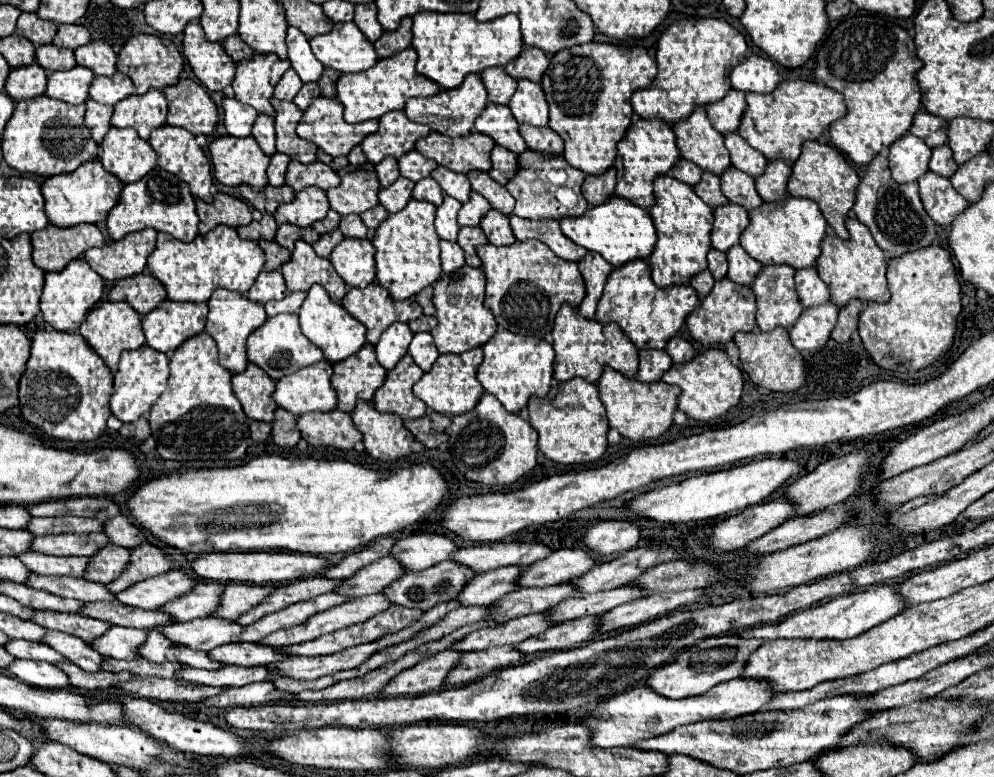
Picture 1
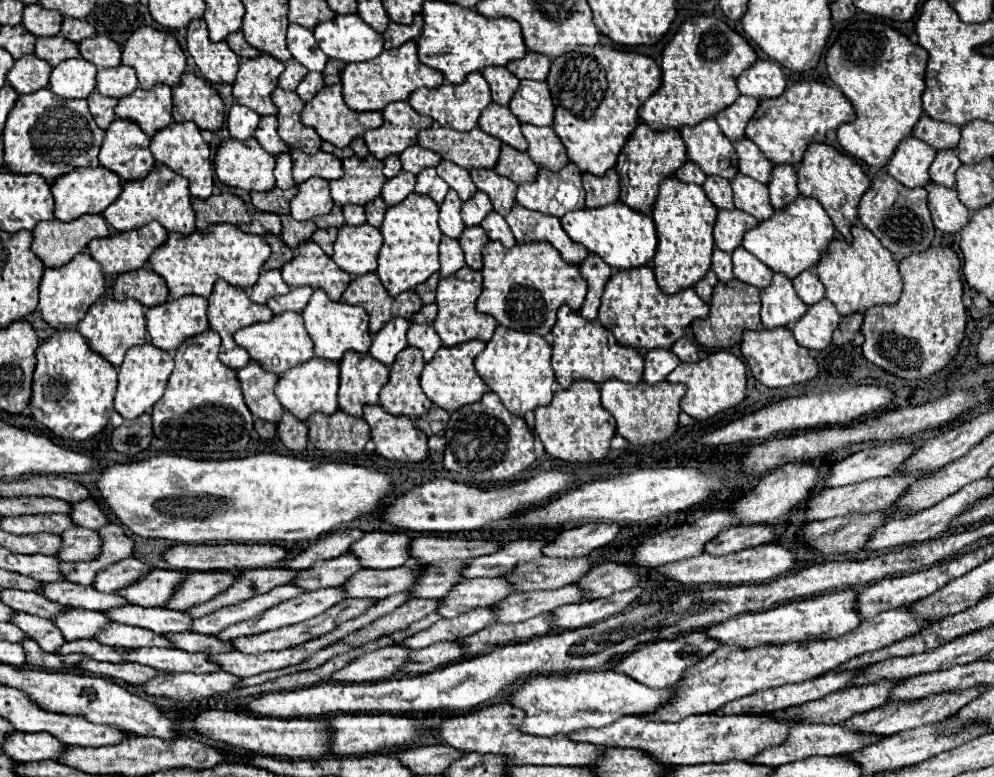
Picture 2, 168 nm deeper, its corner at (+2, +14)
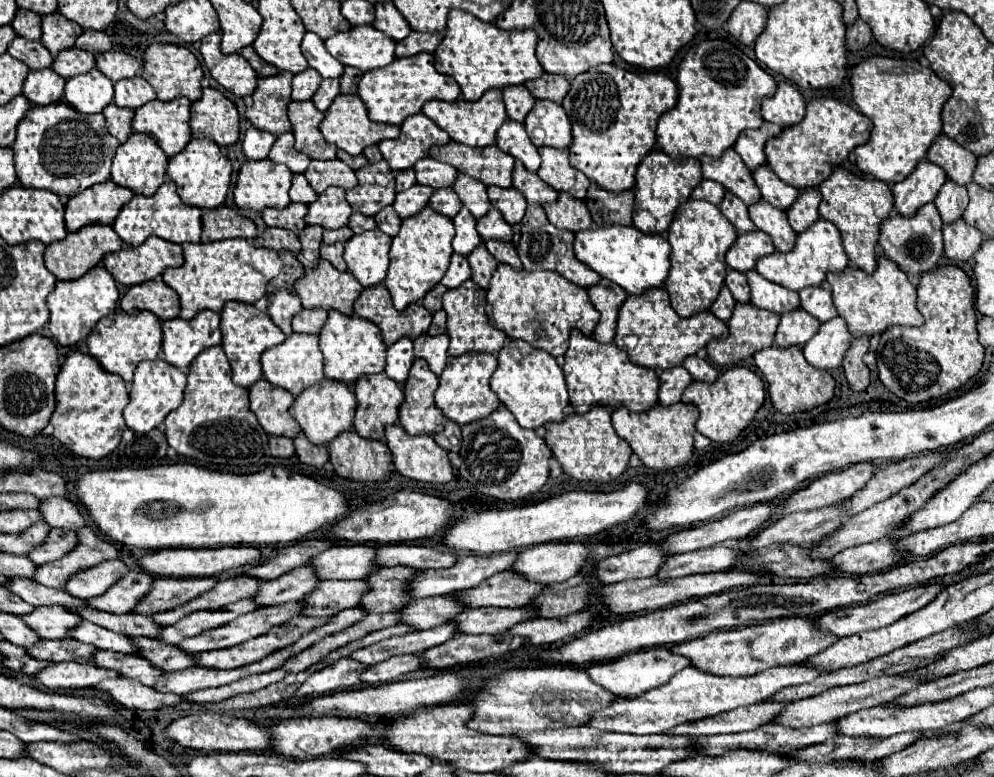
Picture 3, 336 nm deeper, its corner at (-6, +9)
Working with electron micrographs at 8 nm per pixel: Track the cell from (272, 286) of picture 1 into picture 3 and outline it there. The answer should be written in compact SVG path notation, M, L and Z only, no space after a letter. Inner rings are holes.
M277 289L275 293L267 295L267 313L275 321L275 325L281 327L281 331L285 335L289 335L293 331L291 329L291 317L299 309L301 309L301 301L297 299L297 295L293 291Z

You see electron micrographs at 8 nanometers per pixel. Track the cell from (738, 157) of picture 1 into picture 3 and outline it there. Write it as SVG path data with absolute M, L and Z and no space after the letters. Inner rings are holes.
M767 163L759 165L757 171L753 171L753 179L761 191L761 197L769 203L773 203L779 209L787 209L799 195L799 191L793 185L787 185L785 181L781 181Z

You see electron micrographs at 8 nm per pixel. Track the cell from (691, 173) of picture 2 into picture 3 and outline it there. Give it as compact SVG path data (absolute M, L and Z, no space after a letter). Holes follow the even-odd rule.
M701 179L701 183L693 189L691 197L693 199L707 199L713 205L719 205L723 199L725 189L721 187L721 183L715 183L713 179Z

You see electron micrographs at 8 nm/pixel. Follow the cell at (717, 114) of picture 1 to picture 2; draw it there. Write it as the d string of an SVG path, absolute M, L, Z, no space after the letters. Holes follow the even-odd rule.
M741 96L733 106L721 110L715 116L719 128L725 132L725 136L731 142L745 138L745 126L753 118L753 114L757 112L757 106L759 106L759 102L755 98Z

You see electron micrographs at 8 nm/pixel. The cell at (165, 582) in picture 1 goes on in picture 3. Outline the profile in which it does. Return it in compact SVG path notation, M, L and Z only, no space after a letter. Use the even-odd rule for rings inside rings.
M121 559L105 561L99 567L93 567L69 579L65 591L71 591L71 595L77 595L81 599L91 599L103 595L109 587L113 587L113 583L117 583L127 573L129 567Z

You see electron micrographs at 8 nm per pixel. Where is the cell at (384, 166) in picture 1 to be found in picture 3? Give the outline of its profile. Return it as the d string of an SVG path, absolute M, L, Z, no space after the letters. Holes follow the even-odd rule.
M413 169L397 171L395 179L397 179L397 191L405 191L405 189L409 189L415 183L415 173L413 173Z

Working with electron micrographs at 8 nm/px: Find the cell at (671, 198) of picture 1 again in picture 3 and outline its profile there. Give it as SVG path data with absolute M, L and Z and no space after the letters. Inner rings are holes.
M687 199L675 213L667 231L671 245L671 269L665 281L665 289L671 297L671 307L681 317L709 309L713 299L719 295L727 275L725 253L733 245L737 229L721 215L719 207L705 199Z

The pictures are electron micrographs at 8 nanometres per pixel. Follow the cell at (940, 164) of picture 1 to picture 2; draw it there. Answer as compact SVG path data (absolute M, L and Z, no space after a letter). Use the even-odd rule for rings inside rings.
M953 150L937 152L937 158L931 164L931 180L935 184L955 188L955 172L959 166L961 166L961 160L957 158L957 154Z

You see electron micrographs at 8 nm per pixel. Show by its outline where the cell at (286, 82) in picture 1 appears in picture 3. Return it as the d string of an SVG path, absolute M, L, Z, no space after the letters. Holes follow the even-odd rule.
M305 69L297 75L293 75L293 93L291 97L295 101L305 101L305 99L311 99L313 93L317 91L317 87L321 85L321 75L317 75L317 71L313 69Z

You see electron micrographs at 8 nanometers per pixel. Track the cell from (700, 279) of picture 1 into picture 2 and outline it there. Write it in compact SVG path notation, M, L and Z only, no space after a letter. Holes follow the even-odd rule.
M709 270L707 272L707 276L695 286L695 292L697 292L697 296L703 300L703 302L711 302L711 294L713 294L713 286L717 284L719 280L717 280L717 276L715 276L715 272L713 270Z

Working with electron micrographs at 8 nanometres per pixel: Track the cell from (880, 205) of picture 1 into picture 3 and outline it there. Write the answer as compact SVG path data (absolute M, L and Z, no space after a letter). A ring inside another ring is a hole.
M925 203L915 215L905 217L901 213L891 213L881 223L881 235L879 245L883 253L893 259L905 273L921 275L923 271L935 269L941 255L943 255L943 235L941 235L943 221L937 215L937 207L933 203Z

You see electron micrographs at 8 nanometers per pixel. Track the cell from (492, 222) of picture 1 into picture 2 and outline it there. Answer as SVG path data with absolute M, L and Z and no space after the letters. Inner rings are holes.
M491 212L491 214L481 222L481 228L485 228L485 232L487 232L487 236L489 236L491 240L497 240L497 242L501 242L501 244L507 246L507 248L511 248L511 246L515 244L513 232L509 230L505 218L499 216L497 212Z

